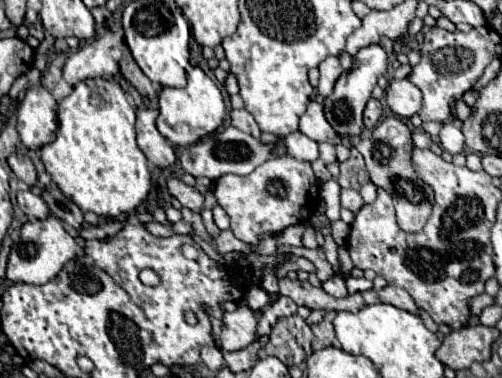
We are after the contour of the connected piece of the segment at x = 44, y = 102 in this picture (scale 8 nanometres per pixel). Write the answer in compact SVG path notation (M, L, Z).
M43 85L31 87L19 105L17 131L27 149L39 149L57 133L57 101Z

